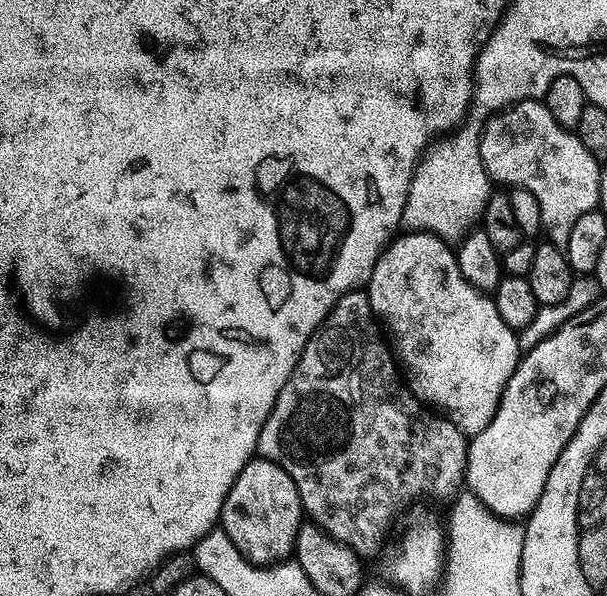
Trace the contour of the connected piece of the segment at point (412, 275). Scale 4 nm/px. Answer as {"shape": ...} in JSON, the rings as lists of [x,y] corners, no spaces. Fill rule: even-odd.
{"shape":[[[407,231],[404,234],[404,237],[396,236],[388,244],[387,248],[384,249],[373,267],[370,281],[366,282],[365,292],[371,301],[371,309],[389,334],[389,341],[393,346],[394,356],[397,358],[398,364],[405,374],[405,384],[415,398],[432,410],[446,415],[463,434],[474,435],[480,433],[485,431],[489,420],[489,410],[499,404],[499,396],[503,393],[503,386],[513,375],[515,366],[521,356],[516,330],[510,329],[505,323],[505,319],[501,319],[494,300],[484,290],[473,287],[469,283],[469,279],[465,279],[465,275],[461,275],[461,267],[455,258],[456,250],[448,242],[444,241],[441,237],[435,236],[432,232]]]}

